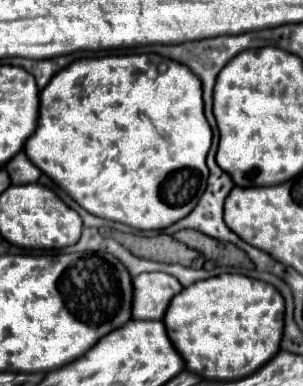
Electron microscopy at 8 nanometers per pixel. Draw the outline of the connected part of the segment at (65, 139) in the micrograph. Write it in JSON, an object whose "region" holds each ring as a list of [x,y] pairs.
{"region":[[[143,53],[143,55],[121,55],[121,57],[103,57],[103,59],[79,59],[71,63],[71,67],[65,67],[51,79],[51,83],[41,91],[41,107],[39,107],[39,123],[31,139],[25,143],[27,157],[47,175],[51,177],[61,189],[65,189],[85,211],[91,215],[119,221],[125,225],[153,225],[153,227],[135,227],[135,229],[165,229],[179,219],[187,217],[195,205],[199,203],[209,169],[205,165],[207,151],[211,147],[211,127],[207,123],[207,117],[203,113],[203,89],[199,77],[183,63],[175,59],[161,57],[157,53]]]}

